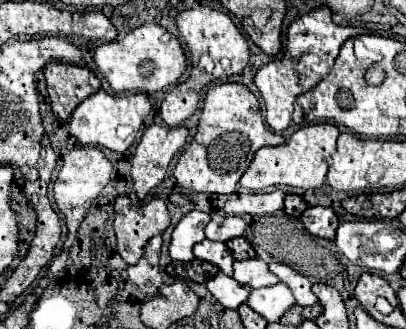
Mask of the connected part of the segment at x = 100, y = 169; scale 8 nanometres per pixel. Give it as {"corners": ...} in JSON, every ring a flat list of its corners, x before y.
{"corners":[[97,147,75,149,75,151,71,151,69,155,63,157,63,167,57,173,57,179,53,183,53,195,55,195,55,203,57,203,59,211,65,215,65,223,67,223,67,229,69,229,69,235,67,235,69,241,75,237,75,231,77,231,79,223,85,219,93,199,109,183,111,171,113,171,111,161]]}

